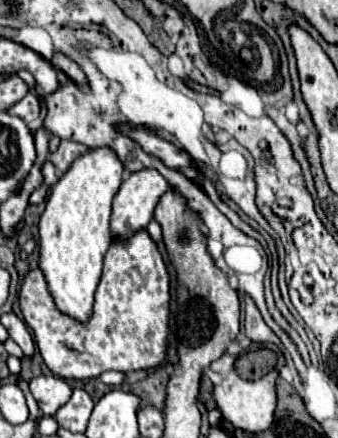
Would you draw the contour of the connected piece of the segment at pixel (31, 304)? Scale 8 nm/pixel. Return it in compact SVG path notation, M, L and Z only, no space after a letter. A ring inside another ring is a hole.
M147 231L111 243L89 323L77 323L57 311L41 269L27 273L19 291L19 309L27 327L33 331L33 339L45 365L53 375L63 379L91 379L109 369L123 373L149 369L165 359L165 337L169 333L169 275L159 249Z

